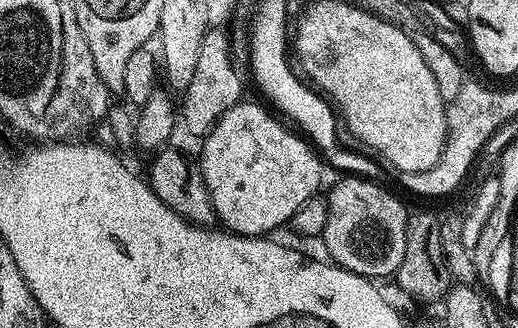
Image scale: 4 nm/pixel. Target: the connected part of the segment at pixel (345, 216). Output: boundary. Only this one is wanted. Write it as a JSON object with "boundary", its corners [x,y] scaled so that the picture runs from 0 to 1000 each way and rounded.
{"boundary":[[[668,530],[660,552],[639,579],[629,610],[629,756],[637,765],[635,790],[651,814],[668,817],[689,841],[720,848],[720,841],[759,845],[768,826],[772,799],[780,787],[784,759],[784,662],[782,634],[764,601],[714,543],[701,543],[689,530]]]}

